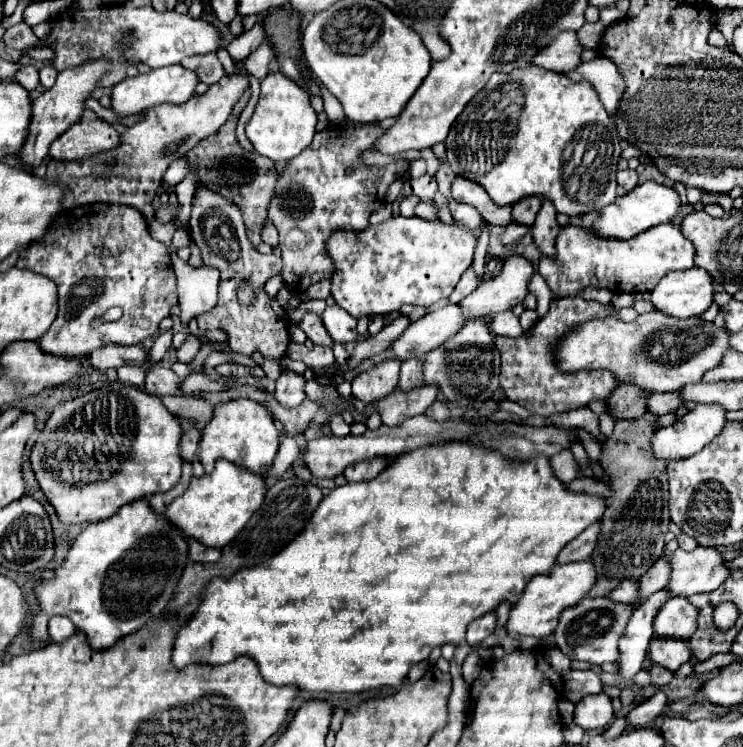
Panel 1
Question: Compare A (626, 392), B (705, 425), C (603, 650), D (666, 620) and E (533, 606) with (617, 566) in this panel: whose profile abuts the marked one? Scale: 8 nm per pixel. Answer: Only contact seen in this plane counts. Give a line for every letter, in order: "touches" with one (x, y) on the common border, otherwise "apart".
A: touches (632, 418)
B: touches (652, 448)
C: touches (598, 596)
D: apart
E: touches (597, 575)

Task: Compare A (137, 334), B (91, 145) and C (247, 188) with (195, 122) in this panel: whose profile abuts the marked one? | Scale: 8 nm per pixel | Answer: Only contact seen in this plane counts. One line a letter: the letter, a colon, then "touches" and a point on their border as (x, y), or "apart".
A: touches (111, 202)
B: touches (87, 156)
C: touches (221, 125)

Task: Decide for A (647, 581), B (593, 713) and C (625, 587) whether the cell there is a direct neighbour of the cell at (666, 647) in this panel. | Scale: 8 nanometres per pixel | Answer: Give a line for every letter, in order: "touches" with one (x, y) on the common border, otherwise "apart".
A: apart
B: apart
C: apart

